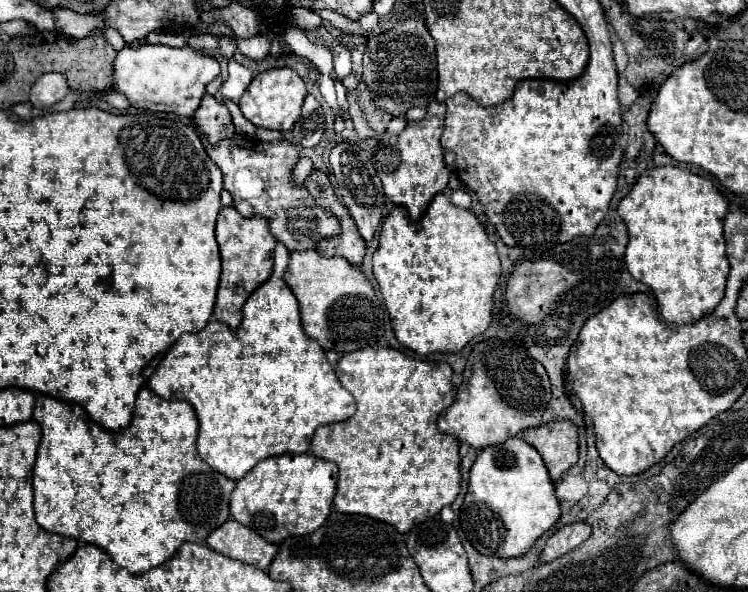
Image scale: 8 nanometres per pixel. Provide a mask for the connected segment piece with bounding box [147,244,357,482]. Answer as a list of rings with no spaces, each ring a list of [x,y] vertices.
[[[285,246],[275,248],[275,268],[271,278],[249,296],[243,306],[243,322],[237,329],[211,320],[197,334],[183,334],[165,354],[155,374],[149,378],[149,388],[165,400],[189,402],[199,420],[197,450],[201,460],[231,480],[241,480],[257,462],[281,454],[305,454],[313,432],[323,424],[343,422],[357,410],[355,398],[341,386],[333,366],[327,362],[323,348],[307,338],[299,320],[299,304],[287,286],[283,274],[289,264]]]

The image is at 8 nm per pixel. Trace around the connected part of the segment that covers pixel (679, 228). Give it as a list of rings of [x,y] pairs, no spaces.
[[[679,166],[645,170],[621,200],[619,216],[629,230],[627,270],[655,292],[665,322],[691,324],[713,312],[721,302],[729,276],[723,238],[725,214],[727,200],[715,184]]]

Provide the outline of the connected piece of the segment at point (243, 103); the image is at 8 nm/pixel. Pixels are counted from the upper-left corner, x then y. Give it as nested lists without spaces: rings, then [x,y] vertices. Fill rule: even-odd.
[[[271,68],[253,78],[253,82],[247,86],[243,96],[239,98],[237,106],[241,114],[257,128],[265,130],[279,130],[287,132],[293,128],[293,124],[301,116],[301,106],[307,96],[307,86],[299,78],[299,74],[291,68]]]

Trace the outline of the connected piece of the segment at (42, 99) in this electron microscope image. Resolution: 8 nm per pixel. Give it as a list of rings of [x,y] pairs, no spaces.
[[[43,74],[33,86],[29,94],[29,102],[35,108],[51,108],[53,104],[61,102],[69,94],[69,86],[63,74]]]

